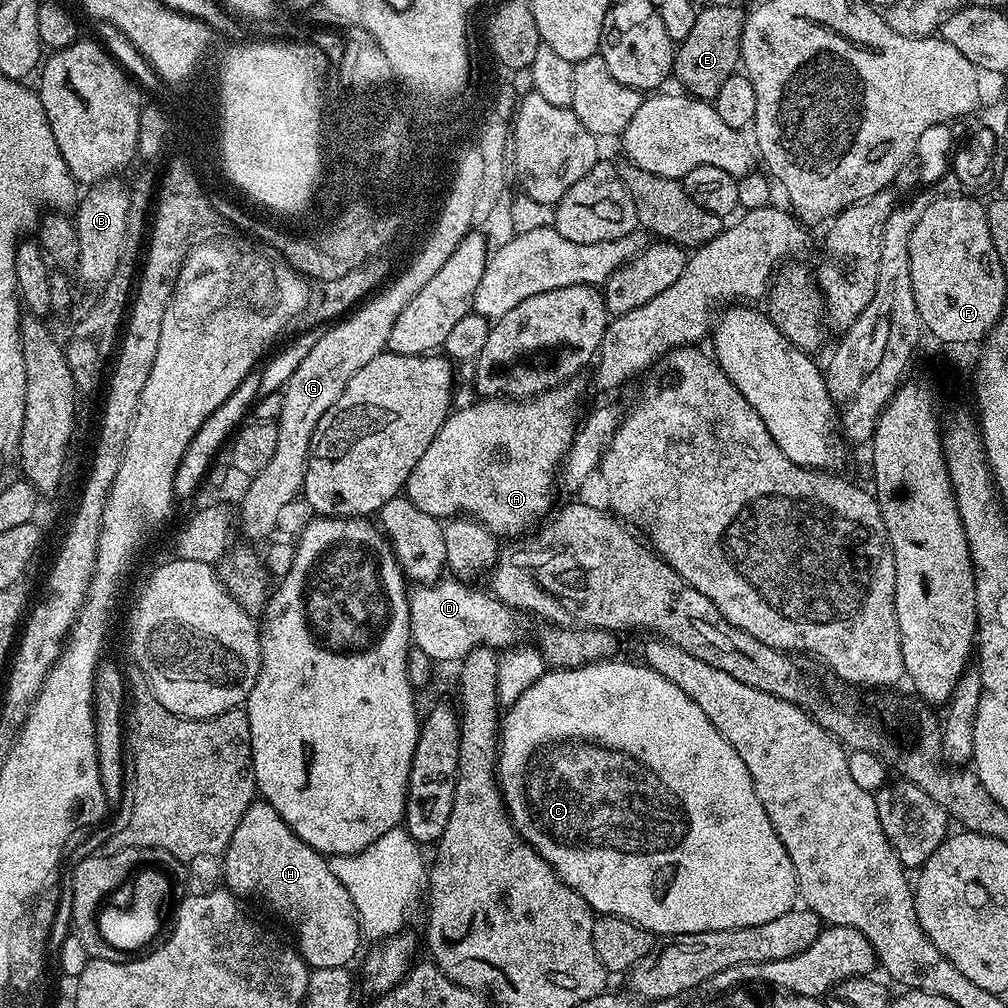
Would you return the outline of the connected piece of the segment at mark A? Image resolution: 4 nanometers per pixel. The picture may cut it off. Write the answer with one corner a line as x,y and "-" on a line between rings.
565,382
527,398
480,398
477,401
477,404
449,411
434,442
426,446
426,454
422,454
414,470
410,470
406,495
418,510
431,516
455,518
463,514
477,520
497,537
516,538
527,533
531,524
539,525
553,511
552,471
556,463
558,468
576,438
580,388
576,382

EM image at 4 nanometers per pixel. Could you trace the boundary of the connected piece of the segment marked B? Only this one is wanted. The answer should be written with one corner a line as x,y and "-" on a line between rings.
109,178
91,185
85,192
74,215
76,233
79,240
79,258
77,273
81,278
95,286
102,286
117,269
121,257
122,242
126,234
126,214
129,213
129,191
118,182
119,179

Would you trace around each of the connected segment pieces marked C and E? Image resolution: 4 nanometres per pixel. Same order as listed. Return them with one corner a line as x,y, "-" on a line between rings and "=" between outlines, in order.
605,658
577,668
545,671
511,704
508,713
503,713
496,774
510,819
520,837
535,852
540,853
547,864
551,864
562,882
575,890
592,907
593,913
621,916
660,938
742,926
762,926
762,922
770,922
786,914
798,900
794,866
770,818
766,818
766,810
762,810
758,794
754,794
754,786
750,784
750,770
746,770
742,758
738,758
738,750
734,750
734,746
730,746
730,742
718,734
714,722
702,714
702,706
682,694
674,682
662,678
662,674
643,662
627,664
620,659
=
736,4
704,6
697,11
690,38
679,41
672,57
672,76
687,95
697,100
715,101
718,90
722,90
722,82
737,71
745,15
745,9

